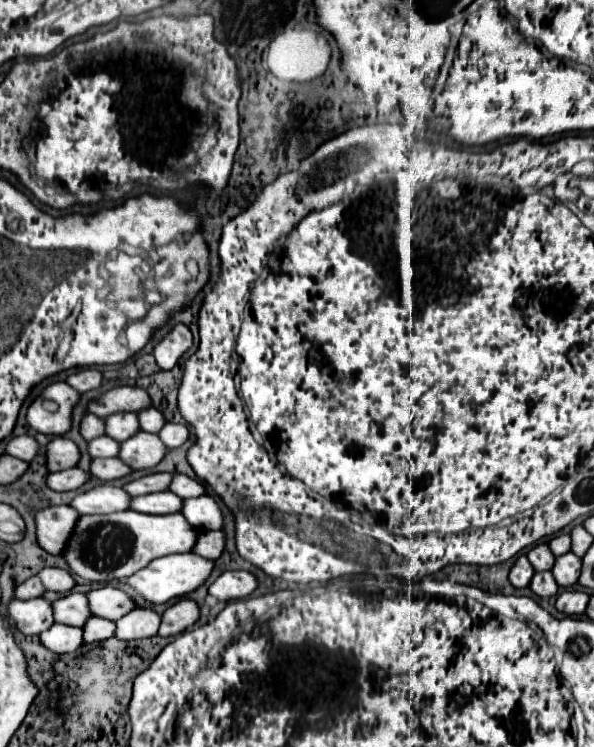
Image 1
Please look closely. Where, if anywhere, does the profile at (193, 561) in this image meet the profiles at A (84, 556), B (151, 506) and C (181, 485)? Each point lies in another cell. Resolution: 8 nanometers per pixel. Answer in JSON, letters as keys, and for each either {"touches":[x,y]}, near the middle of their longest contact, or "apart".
{"A":{"touches":[158,558]},"B":"apart","C":"apart"}

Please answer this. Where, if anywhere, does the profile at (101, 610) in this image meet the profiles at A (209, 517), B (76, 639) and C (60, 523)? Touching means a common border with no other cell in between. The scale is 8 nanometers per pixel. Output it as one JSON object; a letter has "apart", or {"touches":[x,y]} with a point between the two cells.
{"A":"apart","B":"apart","C":"apart"}

